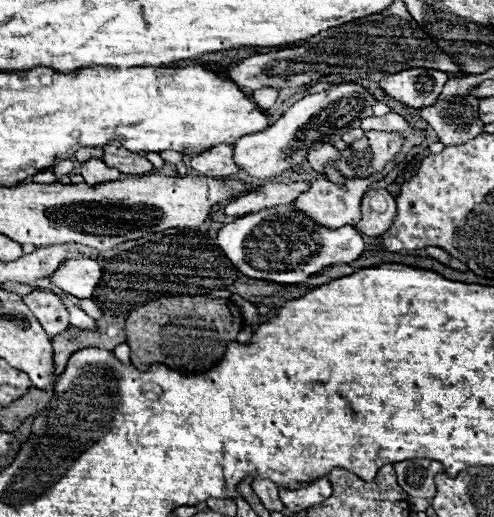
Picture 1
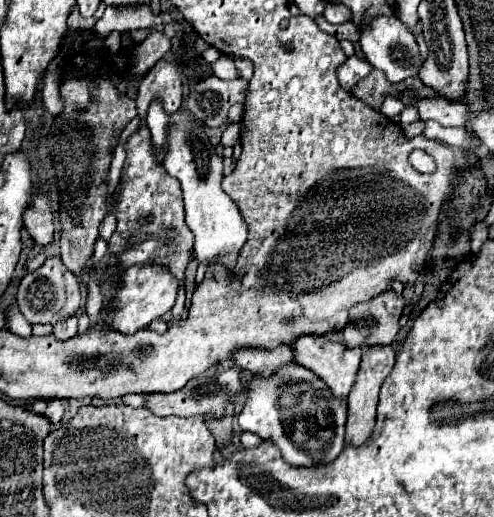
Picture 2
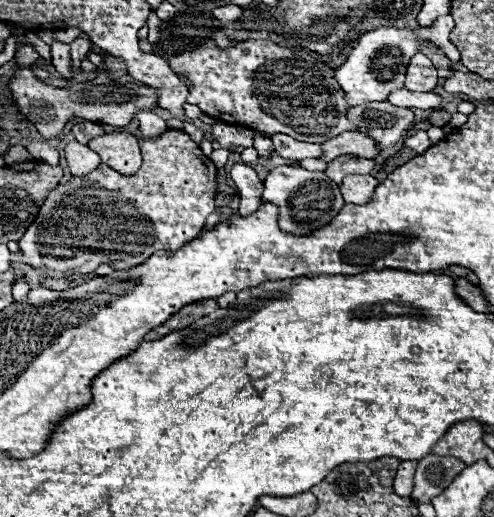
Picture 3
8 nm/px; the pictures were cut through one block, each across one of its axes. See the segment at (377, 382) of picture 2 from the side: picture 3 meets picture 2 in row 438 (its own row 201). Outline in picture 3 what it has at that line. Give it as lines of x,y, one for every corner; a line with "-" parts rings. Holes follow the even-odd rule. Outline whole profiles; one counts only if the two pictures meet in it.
350,174
340,184
340,190
342,190
344,202
366,204
370,200
370,196
374,194
376,186
378,186
378,180
374,176
370,176
370,174
366,174
366,176
354,176
354,174

